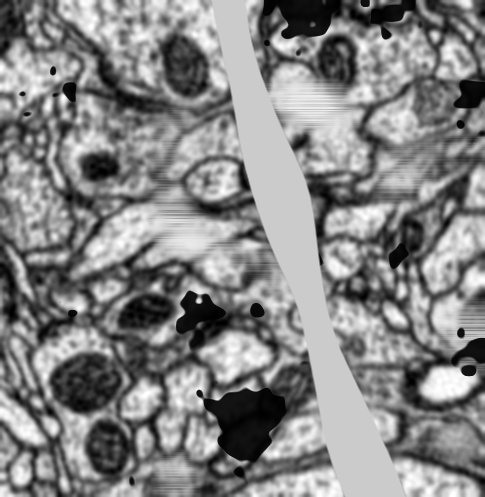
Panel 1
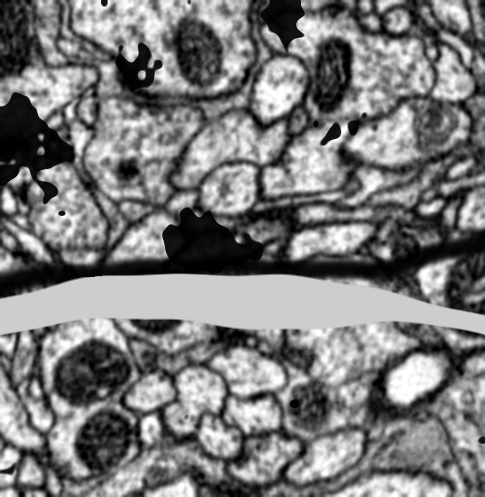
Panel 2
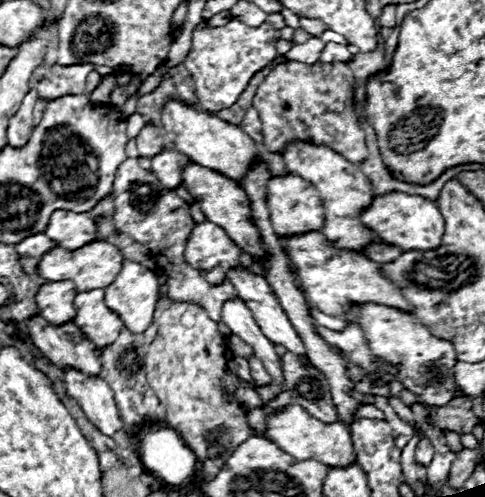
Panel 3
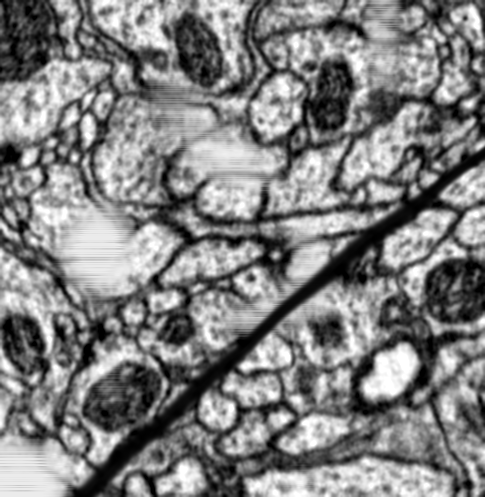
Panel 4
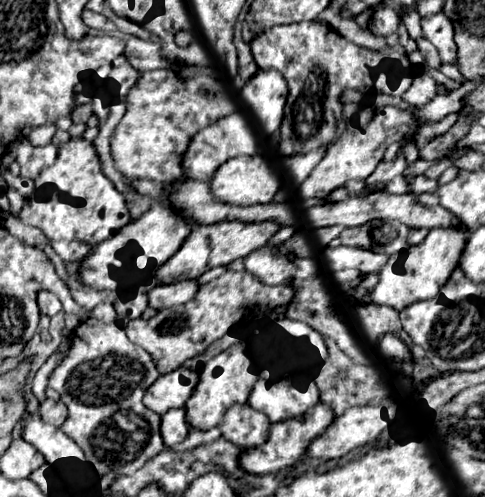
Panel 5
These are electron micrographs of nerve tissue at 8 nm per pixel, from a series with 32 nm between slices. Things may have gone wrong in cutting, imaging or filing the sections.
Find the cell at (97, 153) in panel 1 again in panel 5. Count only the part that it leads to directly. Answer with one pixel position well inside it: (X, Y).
(166, 110)

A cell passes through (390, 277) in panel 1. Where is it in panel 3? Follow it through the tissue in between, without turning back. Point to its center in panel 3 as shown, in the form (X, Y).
(259, 374)

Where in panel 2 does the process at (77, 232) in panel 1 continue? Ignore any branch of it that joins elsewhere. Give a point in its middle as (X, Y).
(119, 222)

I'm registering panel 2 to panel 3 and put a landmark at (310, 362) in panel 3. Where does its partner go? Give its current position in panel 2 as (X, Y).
(381, 228)

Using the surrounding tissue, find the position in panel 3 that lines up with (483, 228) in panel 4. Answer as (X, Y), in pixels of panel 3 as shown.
(342, 491)

